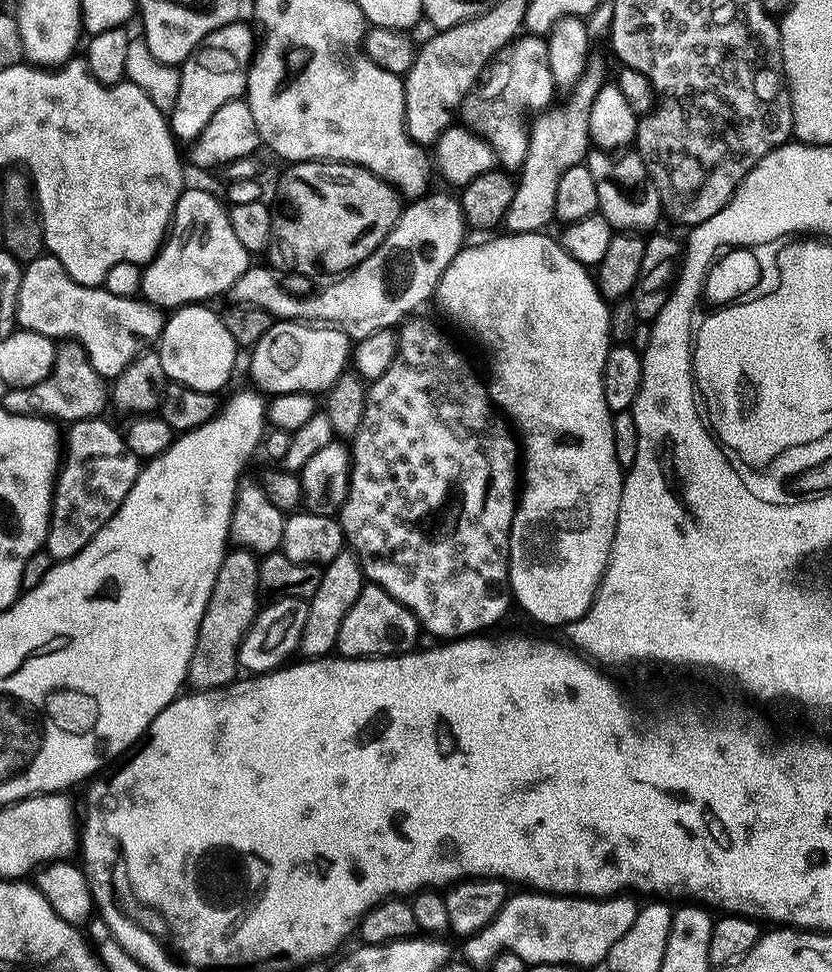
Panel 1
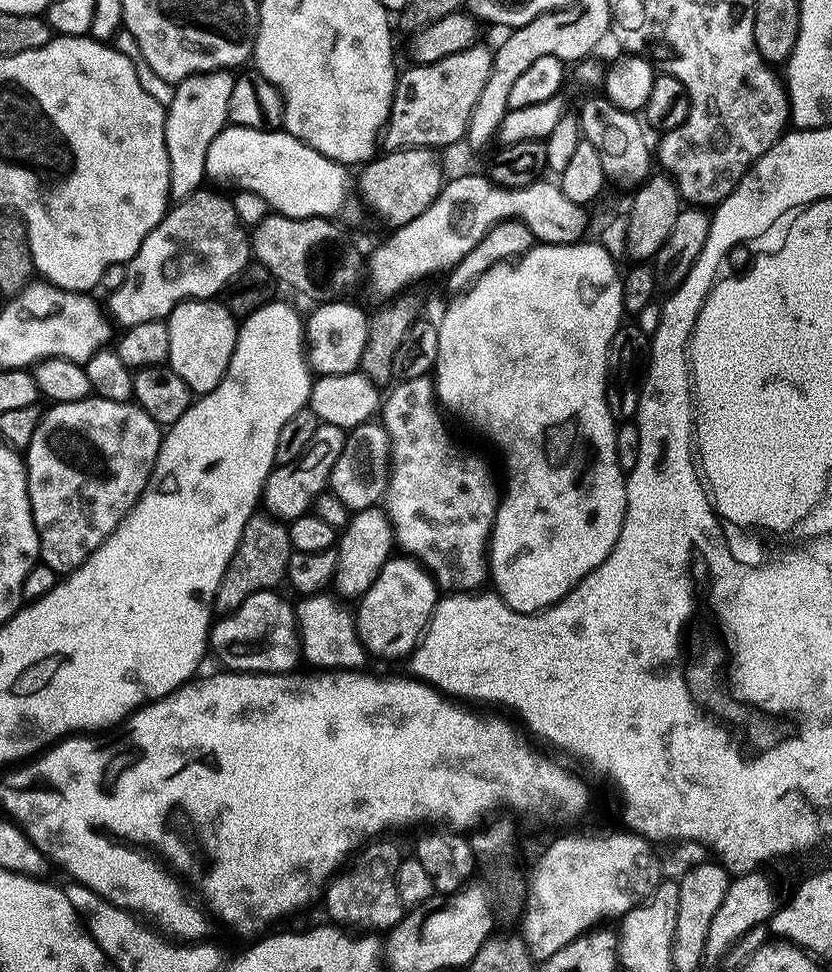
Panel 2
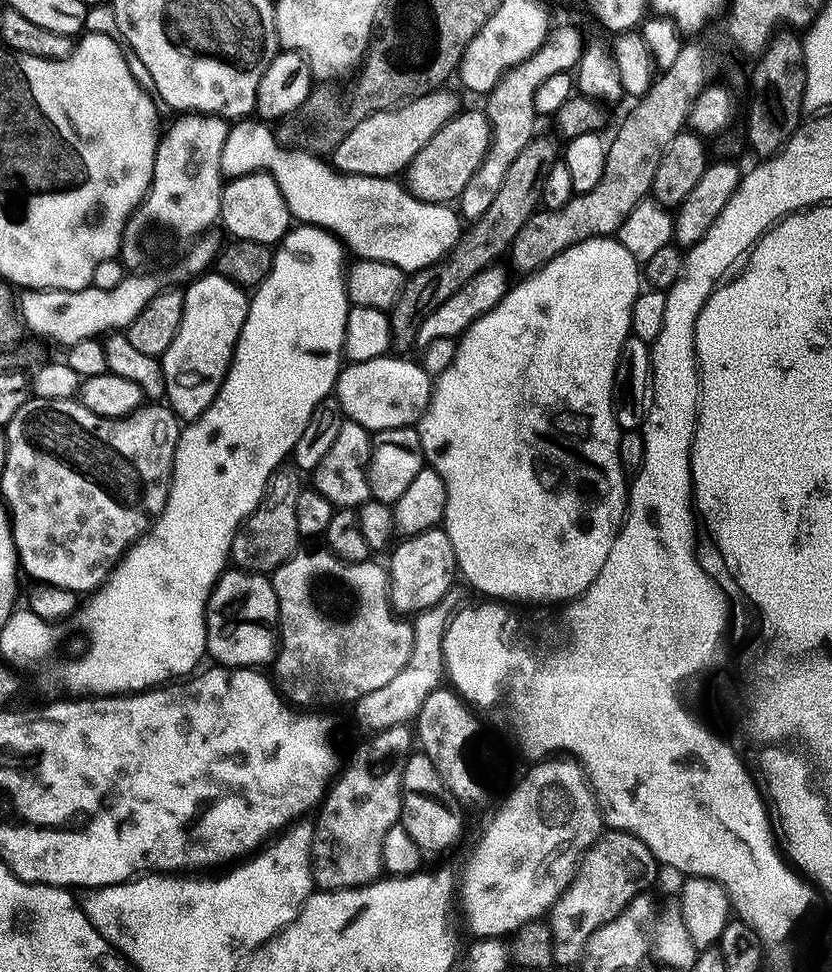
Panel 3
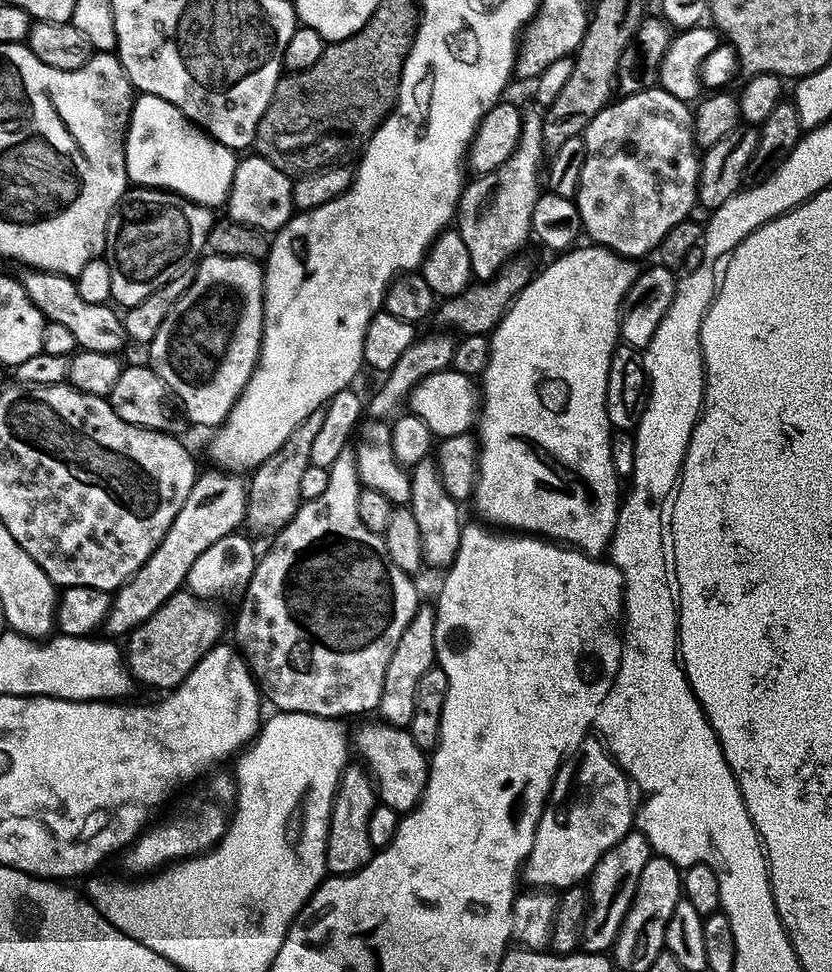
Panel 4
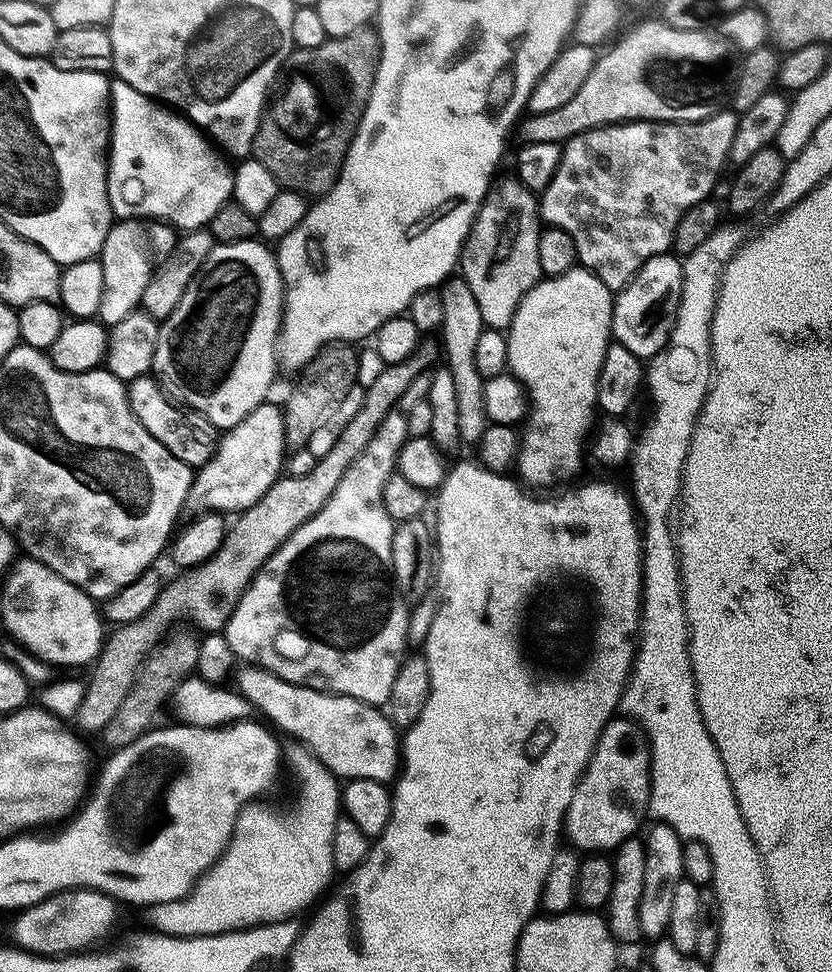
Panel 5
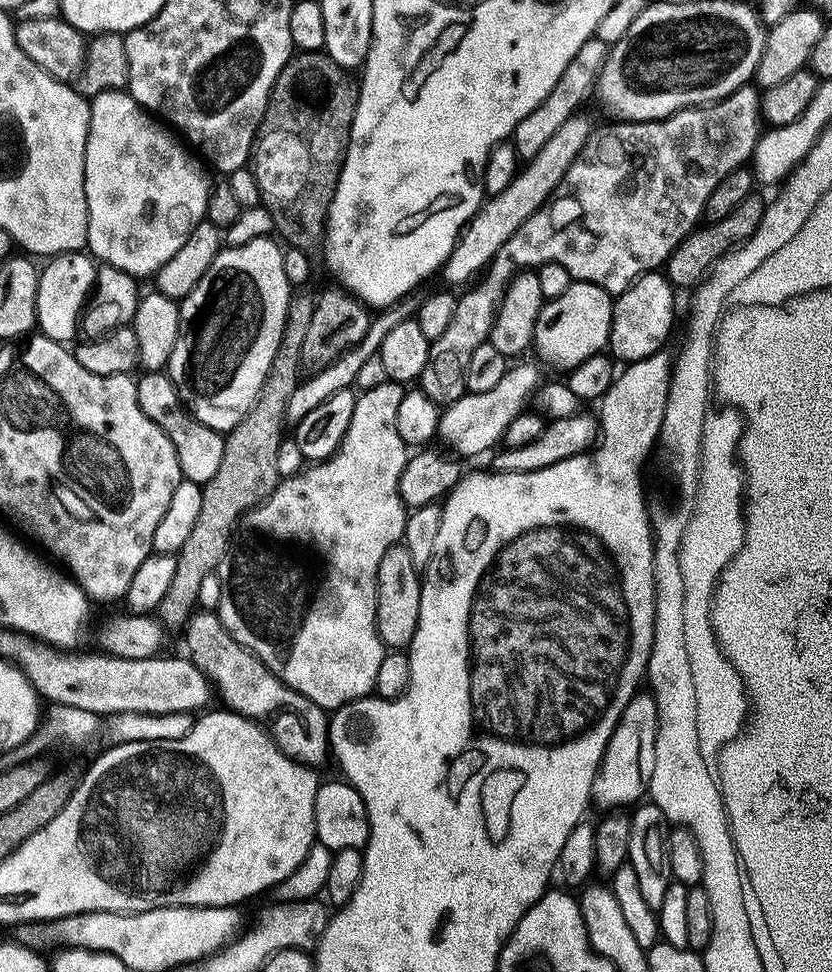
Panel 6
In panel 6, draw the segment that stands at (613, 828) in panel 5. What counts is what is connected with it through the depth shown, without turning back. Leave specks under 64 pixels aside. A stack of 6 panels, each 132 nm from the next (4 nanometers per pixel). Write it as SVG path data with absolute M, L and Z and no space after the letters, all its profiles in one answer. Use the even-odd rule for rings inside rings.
M638 694L632 699L630 706L626 706L614 730L614 738L610 738L610 746L602 758L602 766L598 770L598 778L592 791L597 809L628 810L645 799L654 774L656 735L659 729L658 702L650 694Z

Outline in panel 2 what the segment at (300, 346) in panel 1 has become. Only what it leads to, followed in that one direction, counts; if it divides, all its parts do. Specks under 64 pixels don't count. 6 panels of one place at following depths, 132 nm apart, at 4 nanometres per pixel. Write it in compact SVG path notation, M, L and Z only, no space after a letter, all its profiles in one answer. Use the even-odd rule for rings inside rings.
M324 302L320 309L306 320L306 355L309 365L317 377L349 376L352 372L360 372L362 354L366 354L366 342L370 338L369 313L363 312L352 302Z

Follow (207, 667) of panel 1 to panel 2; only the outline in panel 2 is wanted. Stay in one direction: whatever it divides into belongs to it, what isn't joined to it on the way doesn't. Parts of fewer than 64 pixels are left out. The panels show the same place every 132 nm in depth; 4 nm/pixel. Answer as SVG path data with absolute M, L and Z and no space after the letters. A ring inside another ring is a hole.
M257 514L246 526L238 550L222 578L222 586L216 595L215 611L227 614L242 606L248 596L279 589L288 578L288 567L293 554L289 525L274 516Z

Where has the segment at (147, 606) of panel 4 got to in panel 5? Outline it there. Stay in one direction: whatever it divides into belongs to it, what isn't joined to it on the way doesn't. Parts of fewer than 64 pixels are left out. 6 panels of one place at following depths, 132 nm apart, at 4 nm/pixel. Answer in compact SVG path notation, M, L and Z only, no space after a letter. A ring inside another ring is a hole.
M265 402L259 404L238 426L227 429L222 439L217 443L216 453L209 464L203 465L195 473L192 481L192 489L188 495L191 507L201 508L204 514L239 514L250 510L279 482L286 472L286 453L289 451L288 439L286 438L286 426L284 425L284 413L281 405Z

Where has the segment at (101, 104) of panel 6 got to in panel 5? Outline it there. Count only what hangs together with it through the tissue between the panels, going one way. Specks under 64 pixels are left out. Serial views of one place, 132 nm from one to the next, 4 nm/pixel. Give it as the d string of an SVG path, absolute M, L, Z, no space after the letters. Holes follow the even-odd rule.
M117 79L113 83L112 147L108 161L108 197L113 217L121 221L159 222L184 234L207 229L214 214L218 214L218 210L222 210L222 206L233 199L234 168L227 162L229 163L214 147L213 141L191 120L142 95L124 80Z

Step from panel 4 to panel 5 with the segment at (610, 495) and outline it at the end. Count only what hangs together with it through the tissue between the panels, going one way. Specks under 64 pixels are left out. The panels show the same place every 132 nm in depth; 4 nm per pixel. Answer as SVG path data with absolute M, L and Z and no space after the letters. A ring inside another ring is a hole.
M577 266L564 276L541 279L538 287L526 294L522 306L518 306L512 327L507 329L508 368L528 391L531 408L519 441L518 457L519 479L529 489L540 490L536 488L548 488L559 480L572 480L584 468L586 449L598 420L598 382L608 346L614 340L613 301L613 292L593 272Z

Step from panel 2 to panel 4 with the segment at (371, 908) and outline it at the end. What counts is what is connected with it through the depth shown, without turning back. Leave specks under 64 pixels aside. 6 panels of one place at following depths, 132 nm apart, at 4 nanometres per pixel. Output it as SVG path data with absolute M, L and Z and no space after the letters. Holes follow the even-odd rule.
M421 603L414 614L410 626L406 626L406 634L398 641L398 650L394 650L394 658L390 658L390 666L386 669L386 682L382 690L382 702L378 709L378 716L385 724L394 728L408 730L414 718L415 708L418 706L419 686L422 678L437 667L436 658L436 604ZM349 766L336 791L328 831L328 870L332 876L355 876L372 861L374 855L370 842L370 818L378 807L378 793L375 780L363 767L360 768Z

